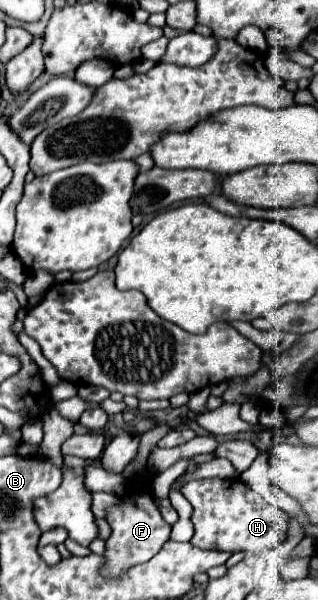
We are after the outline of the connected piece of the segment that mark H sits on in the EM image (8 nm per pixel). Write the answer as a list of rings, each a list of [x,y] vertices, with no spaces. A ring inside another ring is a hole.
[[[240,479],[190,481],[182,487],[182,495],[194,507],[192,513],[194,537],[190,543],[198,549],[258,553],[276,547],[286,539],[288,515],[274,505],[254,503],[252,493],[246,493],[246,485]]]

